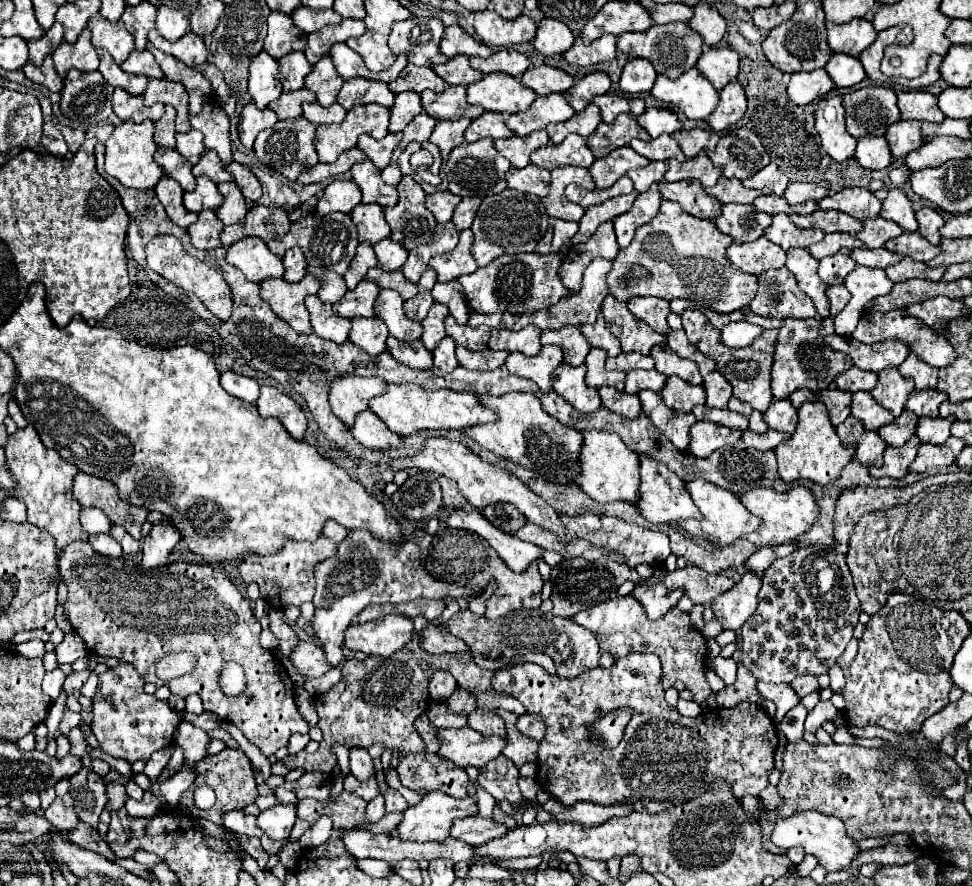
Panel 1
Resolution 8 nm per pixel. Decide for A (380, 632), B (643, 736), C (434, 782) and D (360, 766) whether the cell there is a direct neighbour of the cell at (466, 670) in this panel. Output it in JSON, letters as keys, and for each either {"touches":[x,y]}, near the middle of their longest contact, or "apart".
{"A":{"touches":[393,651]},"B":{"touches":[507,693]},"C":{"touches":[414,753]},"D":{"touches":[358,747]}}

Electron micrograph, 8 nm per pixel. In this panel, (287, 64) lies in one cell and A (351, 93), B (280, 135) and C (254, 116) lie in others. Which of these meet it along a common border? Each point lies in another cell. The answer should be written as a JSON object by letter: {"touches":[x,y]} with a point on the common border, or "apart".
{"A":"apart","B":"apart","C":"apart"}

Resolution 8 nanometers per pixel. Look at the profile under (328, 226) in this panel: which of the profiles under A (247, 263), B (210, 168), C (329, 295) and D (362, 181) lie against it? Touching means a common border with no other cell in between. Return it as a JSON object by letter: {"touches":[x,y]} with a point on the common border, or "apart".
{"A":{"touches":[272,251]},"B":"apart","C":{"touches":[334,271]},"D":"apart"}

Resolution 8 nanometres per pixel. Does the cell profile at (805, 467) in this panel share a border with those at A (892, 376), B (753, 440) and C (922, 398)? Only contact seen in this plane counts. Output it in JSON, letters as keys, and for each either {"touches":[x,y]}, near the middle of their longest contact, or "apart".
{"A":"apart","B":{"touches":[782,442]},"C":"apart"}

